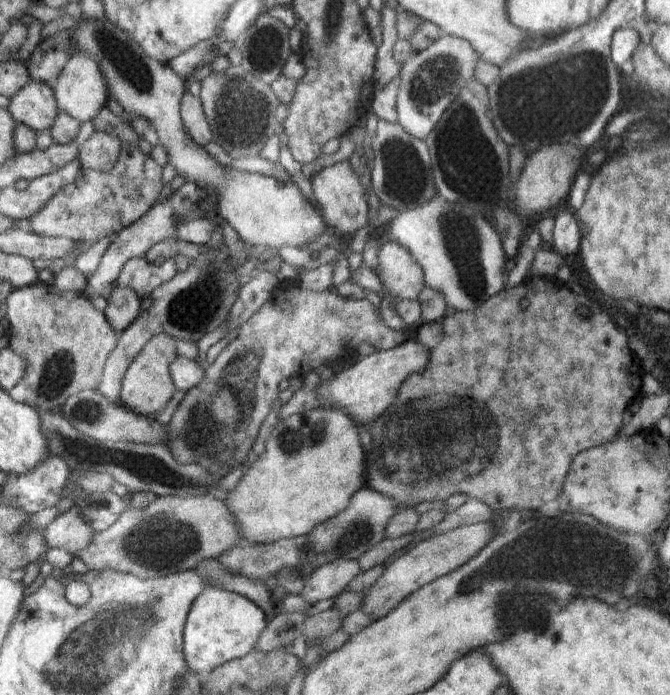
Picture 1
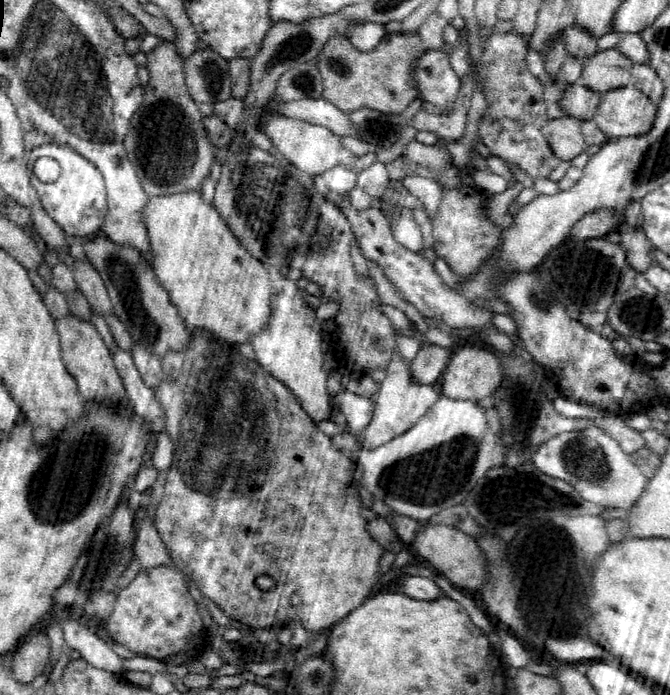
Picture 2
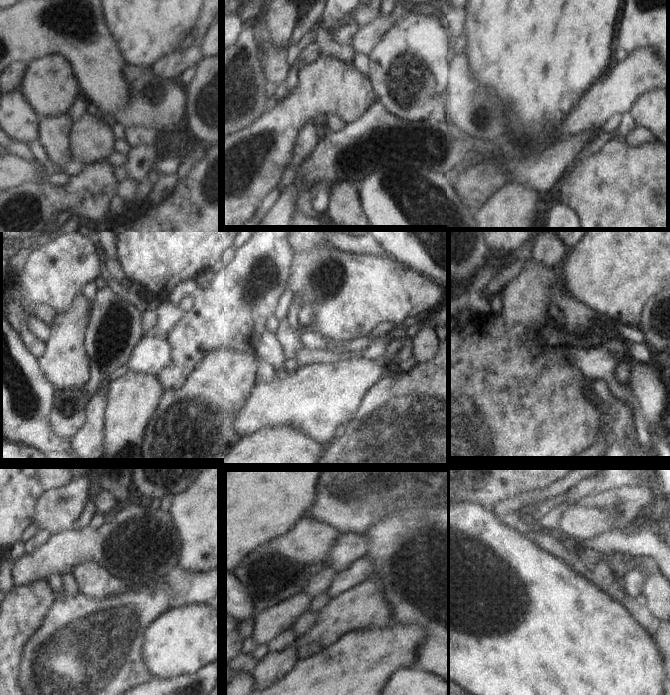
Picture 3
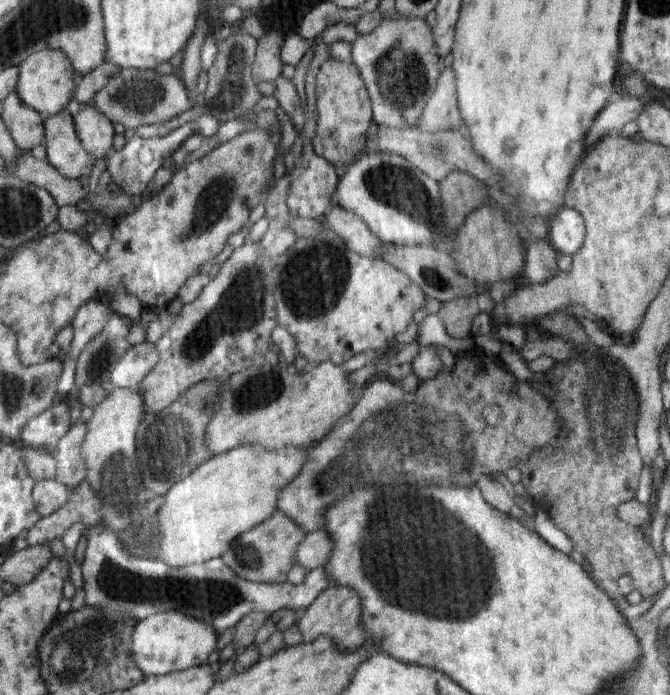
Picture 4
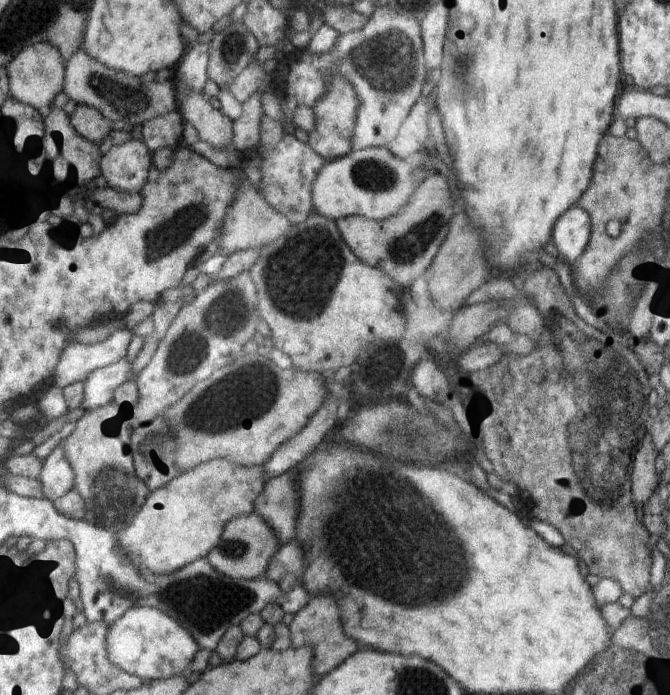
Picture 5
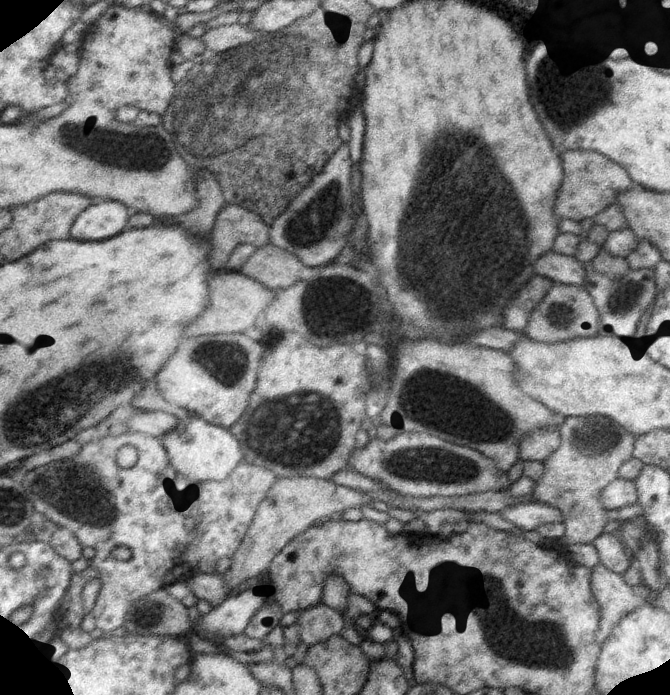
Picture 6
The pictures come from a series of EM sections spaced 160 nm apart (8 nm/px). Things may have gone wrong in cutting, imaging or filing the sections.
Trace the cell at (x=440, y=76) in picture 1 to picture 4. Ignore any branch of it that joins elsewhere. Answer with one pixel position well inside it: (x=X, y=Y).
(x=399, y=62)

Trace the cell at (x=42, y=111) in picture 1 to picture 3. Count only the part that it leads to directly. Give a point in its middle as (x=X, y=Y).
(x=18, y=119)

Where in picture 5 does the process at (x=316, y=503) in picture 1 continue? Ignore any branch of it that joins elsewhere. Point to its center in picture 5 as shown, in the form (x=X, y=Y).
(x=182, y=522)

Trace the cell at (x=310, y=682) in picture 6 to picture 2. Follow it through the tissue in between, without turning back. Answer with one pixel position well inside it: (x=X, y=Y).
(x=563, y=135)

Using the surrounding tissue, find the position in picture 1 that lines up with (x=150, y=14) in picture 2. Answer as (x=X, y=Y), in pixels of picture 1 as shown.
(x=26, y=571)

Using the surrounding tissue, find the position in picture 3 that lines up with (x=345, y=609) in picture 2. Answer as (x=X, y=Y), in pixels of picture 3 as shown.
(x=597, y=298)

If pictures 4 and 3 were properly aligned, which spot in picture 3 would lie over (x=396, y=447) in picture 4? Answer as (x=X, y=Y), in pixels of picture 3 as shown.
(x=395, y=446)

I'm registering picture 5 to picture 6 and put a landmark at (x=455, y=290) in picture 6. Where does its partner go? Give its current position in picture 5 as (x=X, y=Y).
(x=309, y=478)

